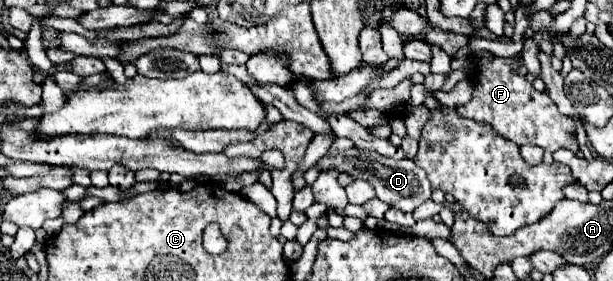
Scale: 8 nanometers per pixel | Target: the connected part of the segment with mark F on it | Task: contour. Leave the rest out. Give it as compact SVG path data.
M494 56L492 62L478 64L472 84L474 94L472 100L464 106L458 106L458 114L488 122L494 126L494 130L508 140L516 142L518 146L534 144L544 148L546 152L556 152L560 148L568 148L572 152L578 152L578 142L574 140L574 128L576 124L568 120L568 116L562 116L556 108L556 104L546 96L546 92L538 92L524 76L520 76L514 70L514 64L522 64L520 56L514 58L498 58Z

